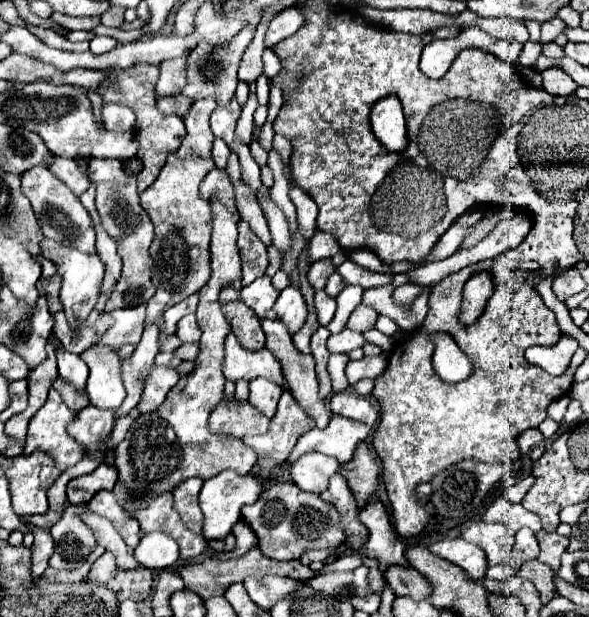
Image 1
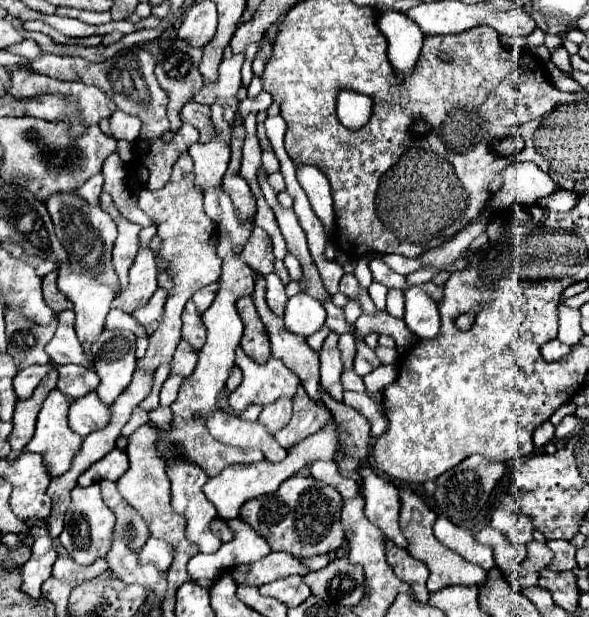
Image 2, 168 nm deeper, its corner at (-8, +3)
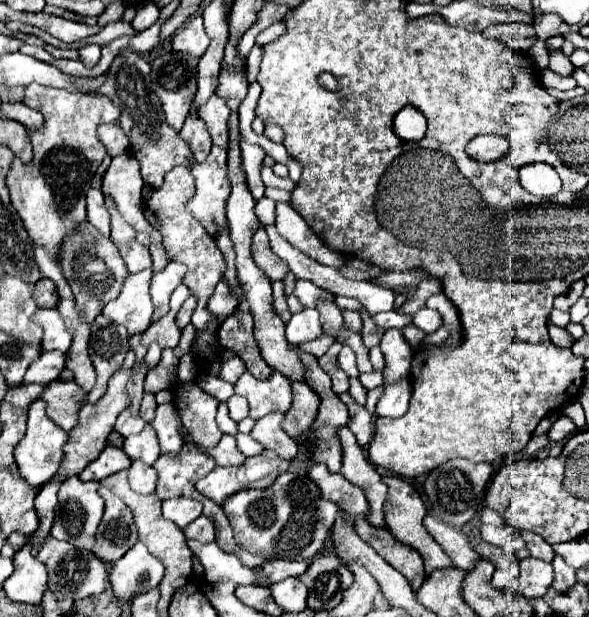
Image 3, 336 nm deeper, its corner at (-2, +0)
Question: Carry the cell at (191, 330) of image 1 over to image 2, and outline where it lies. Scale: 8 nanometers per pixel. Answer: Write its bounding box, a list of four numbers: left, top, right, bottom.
[182,300,206,350]

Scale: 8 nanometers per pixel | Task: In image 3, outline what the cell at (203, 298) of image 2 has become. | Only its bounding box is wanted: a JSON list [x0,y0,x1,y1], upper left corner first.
[206,281,238,319]

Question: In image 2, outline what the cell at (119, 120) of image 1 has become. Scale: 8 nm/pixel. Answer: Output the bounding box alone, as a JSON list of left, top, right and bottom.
[110,110,140,142]

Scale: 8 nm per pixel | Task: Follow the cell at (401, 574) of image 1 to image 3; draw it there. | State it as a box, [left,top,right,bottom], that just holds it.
[356,515,426,593]

